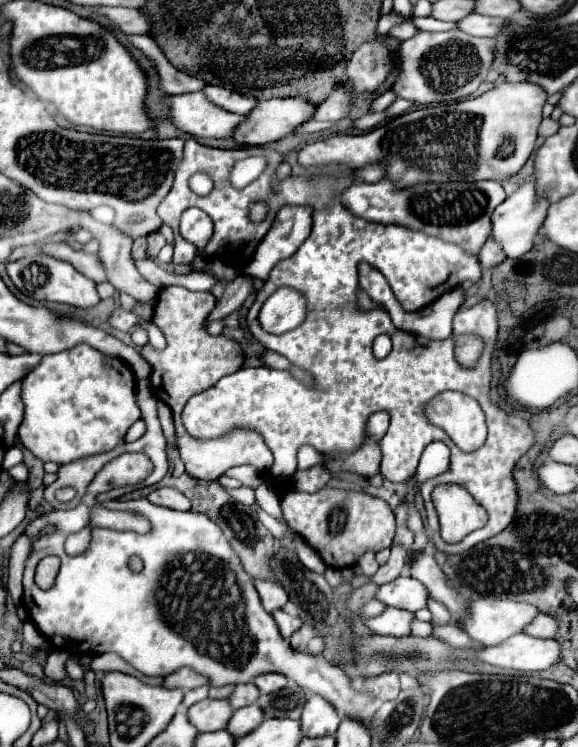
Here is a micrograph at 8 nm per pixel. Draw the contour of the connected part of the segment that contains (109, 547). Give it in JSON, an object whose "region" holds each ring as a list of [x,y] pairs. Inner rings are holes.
{"region":[[[144,453],[119,455],[97,473],[85,497],[75,509],[49,511],[49,513],[39,515],[27,525],[25,535],[35,537],[35,539],[33,539],[31,555],[25,561],[23,607],[29,619],[37,625],[37,629],[51,643],[51,647],[57,651],[67,651],[69,655],[79,655],[79,657],[83,655],[95,657],[99,653],[111,651],[123,657],[143,675],[151,675],[151,677],[165,677],[171,671],[189,667],[195,673],[207,677],[211,687],[223,687],[229,683],[235,683],[235,685],[251,683],[261,673],[281,673],[287,679],[293,679],[299,687],[309,689],[311,693],[329,701],[341,717],[347,717],[347,719],[353,719],[371,727],[373,715],[369,713],[369,705],[373,703],[373,699],[367,693],[357,691],[351,685],[351,679],[347,677],[347,673],[339,669],[335,663],[323,659],[321,655],[311,655],[301,649],[295,649],[281,637],[275,619],[261,605],[253,579],[243,571],[241,561],[231,549],[231,545],[227,543],[223,531],[219,531],[219,527],[211,519],[207,519],[207,515],[195,513],[195,511],[173,511],[167,507],[153,505],[147,499],[105,501],[101,505],[107,509],[133,511],[133,513],[145,515],[151,521],[151,531],[145,535],[139,535],[133,531],[113,531],[113,529],[93,527],[91,543],[83,555],[69,557],[65,553],[63,549],[65,537],[89,525],[91,509],[99,505],[95,501],[98,494],[115,489],[115,487],[135,485],[143,481],[145,477],[149,477],[151,471],[153,471],[153,465]],[[49,523],[53,523],[57,531],[51,535],[39,537],[39,531]],[[47,555],[57,555],[61,559],[61,567],[59,567],[55,585],[49,591],[43,591],[35,585],[33,577],[35,577],[37,563]],[[131,557],[139,557],[143,561],[141,573],[131,571],[129,567]]]}

